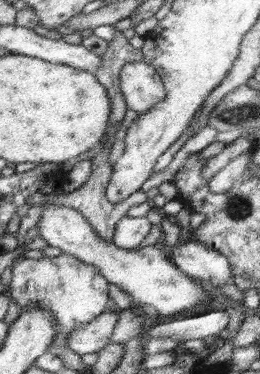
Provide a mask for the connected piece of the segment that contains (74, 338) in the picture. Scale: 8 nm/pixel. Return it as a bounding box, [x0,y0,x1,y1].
[67,311,119,356]

